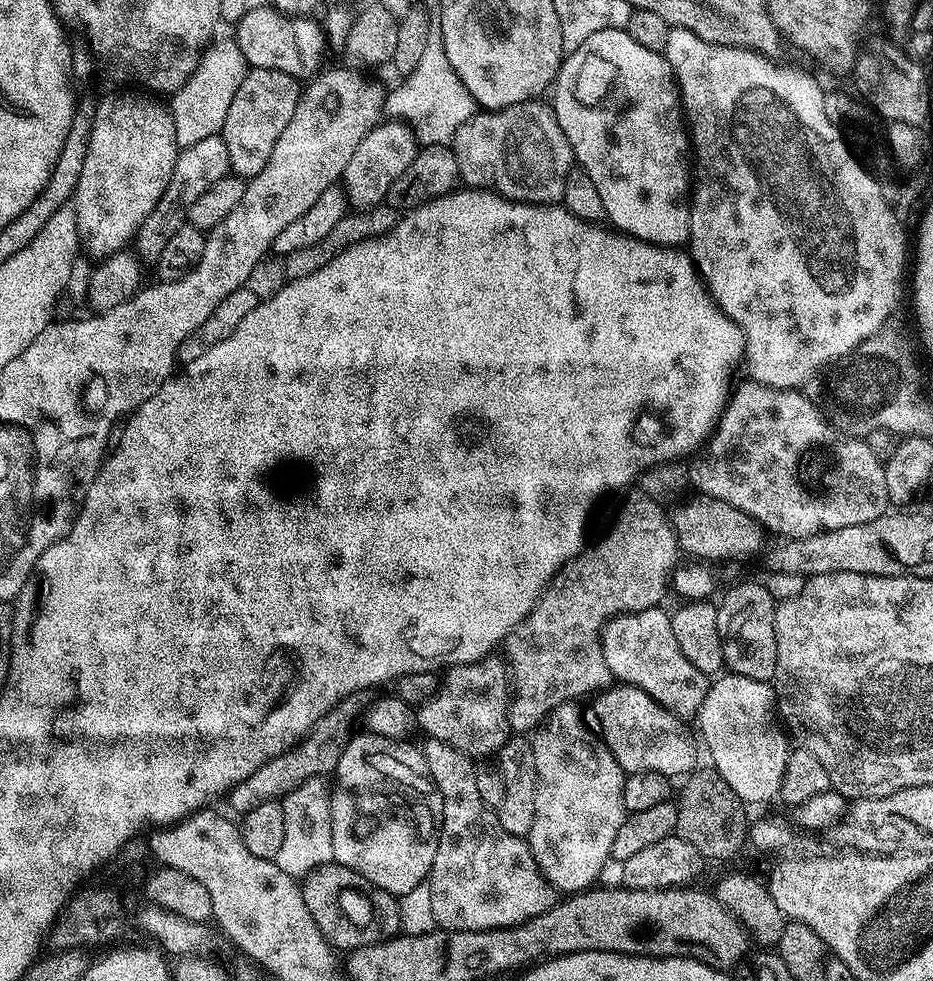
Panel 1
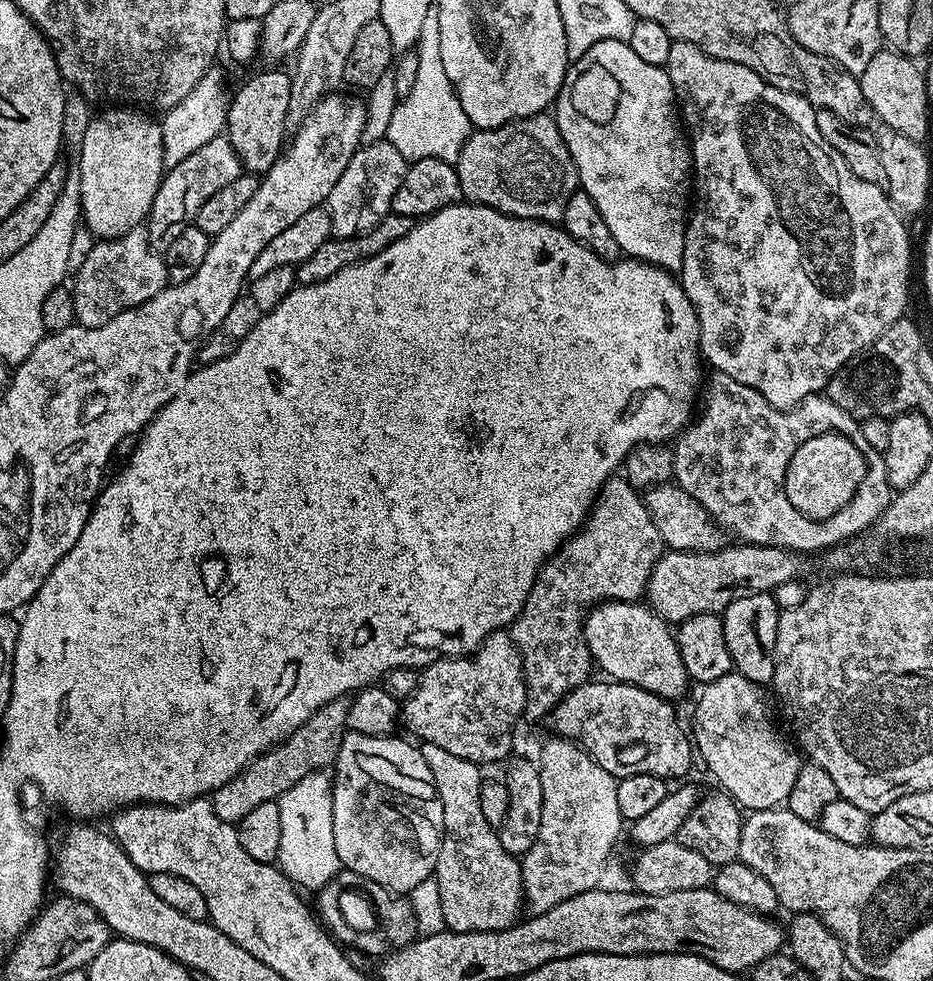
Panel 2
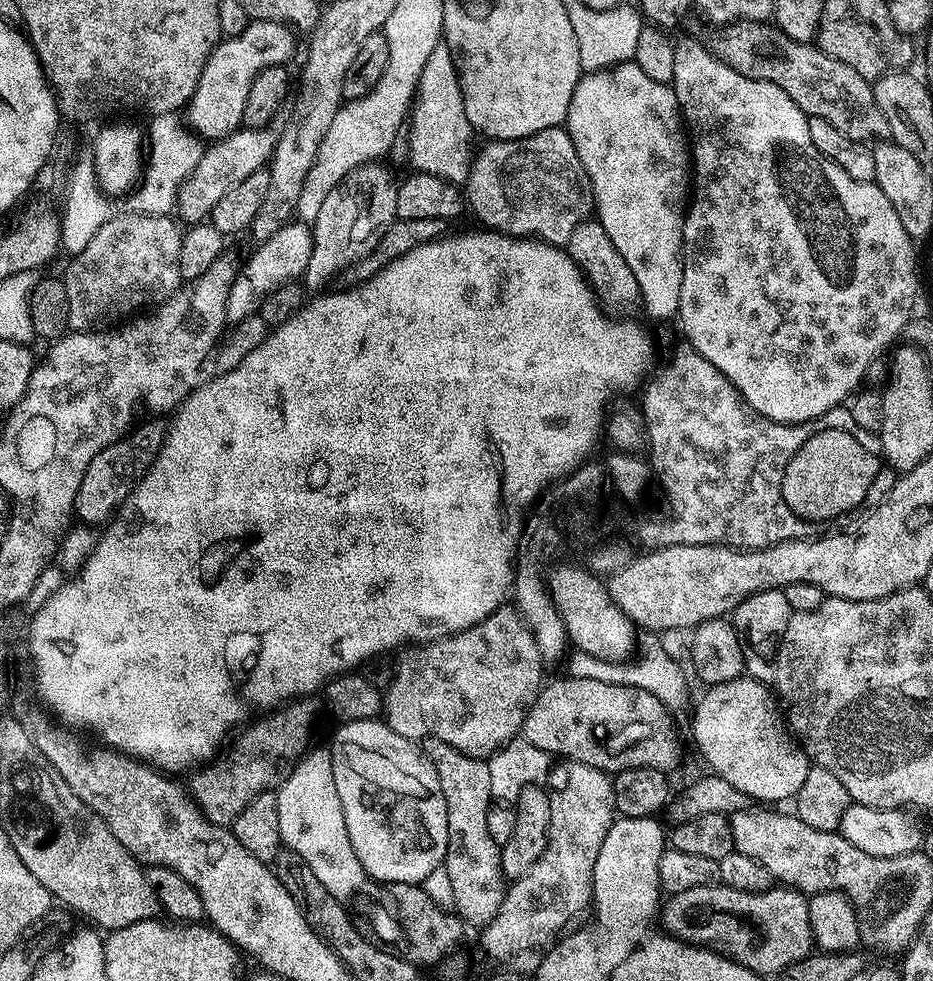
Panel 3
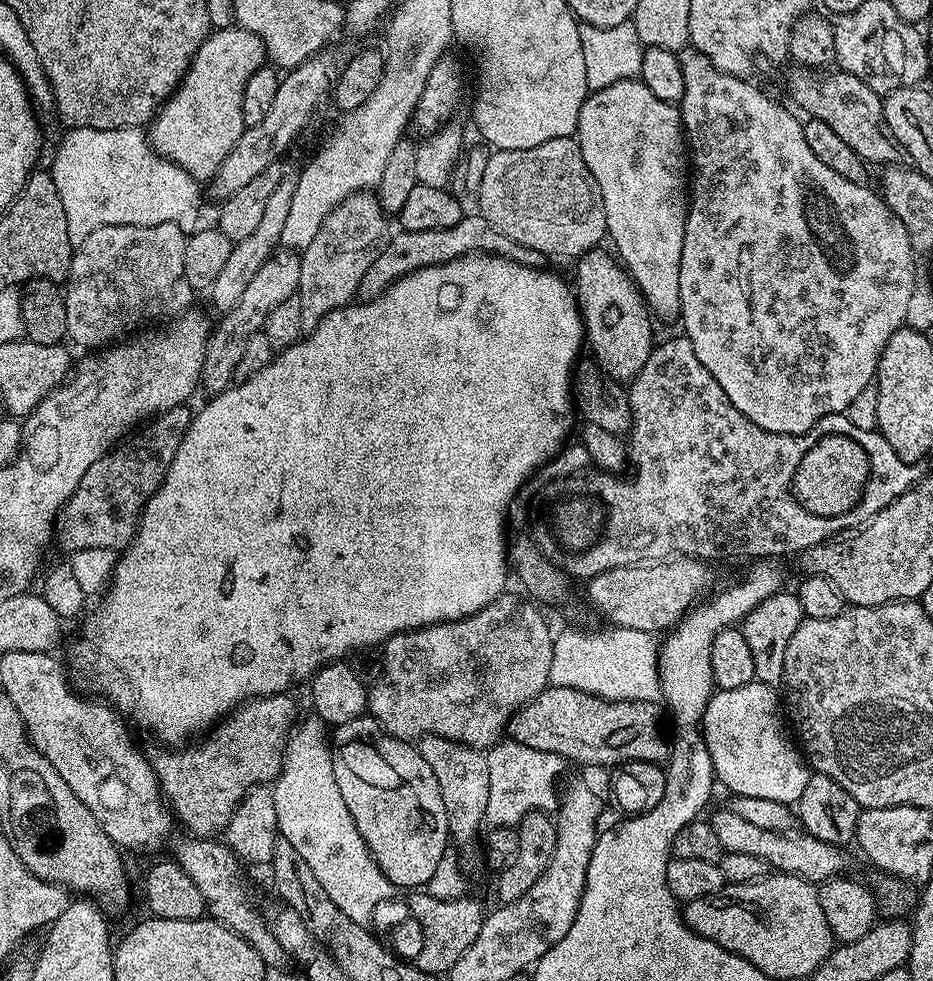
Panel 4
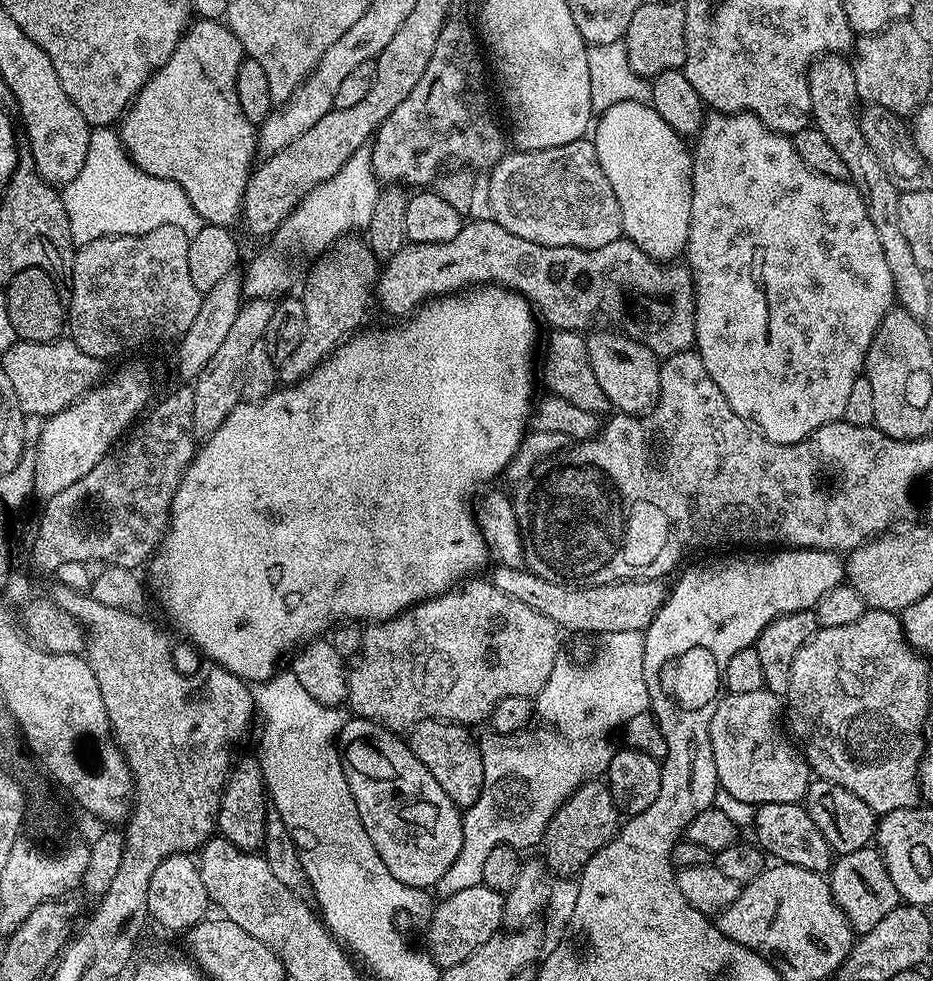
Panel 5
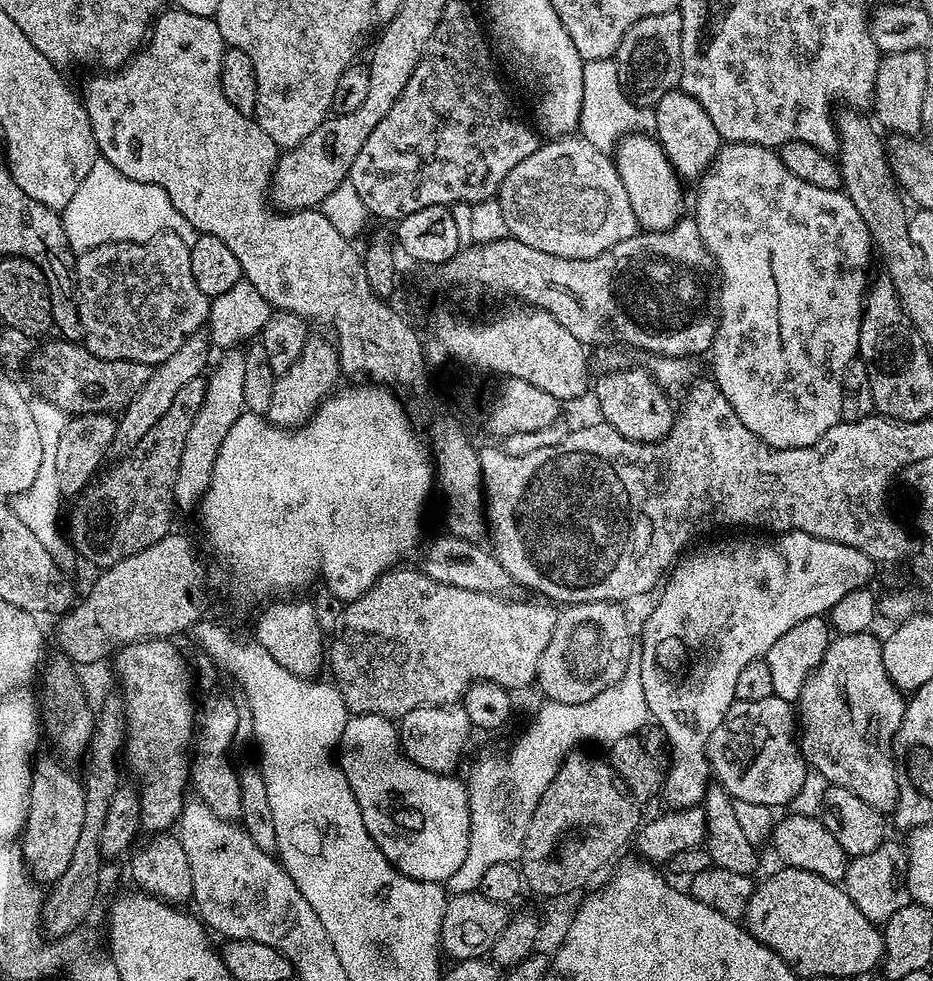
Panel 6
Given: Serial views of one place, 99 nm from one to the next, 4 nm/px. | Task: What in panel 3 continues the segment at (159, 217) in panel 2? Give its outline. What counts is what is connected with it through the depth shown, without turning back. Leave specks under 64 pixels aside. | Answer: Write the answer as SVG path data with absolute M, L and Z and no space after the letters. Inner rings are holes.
M244 126L221 140L209 143L194 170L176 191L175 215L181 221L184 219L188 226L207 221L214 205L222 199L226 190L230 190L230 186L242 182L242 178L250 178L250 174L261 171L271 161L277 137L277 133L272 131L271 127L254 129Z

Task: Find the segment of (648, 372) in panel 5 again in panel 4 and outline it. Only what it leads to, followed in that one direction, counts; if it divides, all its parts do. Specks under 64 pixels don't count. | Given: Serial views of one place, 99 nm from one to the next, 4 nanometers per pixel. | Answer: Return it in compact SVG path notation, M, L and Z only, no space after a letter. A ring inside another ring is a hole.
M597 246L582 253L575 261L576 284L574 280L574 291L576 302L580 306L580 316L584 319L584 334L587 347L592 347L594 363L601 373L609 381L625 380L631 382L636 375L646 366L646 358L650 358L654 347L652 340L653 317L648 311L648 305L644 303L644 295L640 293L636 283L628 274L628 269L611 251L603 252L603 247Z

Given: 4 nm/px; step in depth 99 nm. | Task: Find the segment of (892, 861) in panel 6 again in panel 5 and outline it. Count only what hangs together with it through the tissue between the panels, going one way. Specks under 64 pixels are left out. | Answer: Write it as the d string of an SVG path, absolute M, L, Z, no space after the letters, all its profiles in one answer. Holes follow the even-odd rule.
M875 847L854 850L845 856L837 855L827 877L828 885L834 896L834 902L846 914L853 933L863 934L874 930L890 910L901 903L898 890L894 890L894 882L890 882L890 870L886 870L886 862Z

